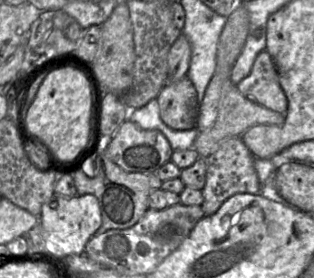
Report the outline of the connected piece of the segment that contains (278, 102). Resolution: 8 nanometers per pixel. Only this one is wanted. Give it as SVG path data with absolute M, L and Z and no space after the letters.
M266 50L257 55L250 74L237 87L250 101L281 114L287 112L287 97L280 85L273 60Z

